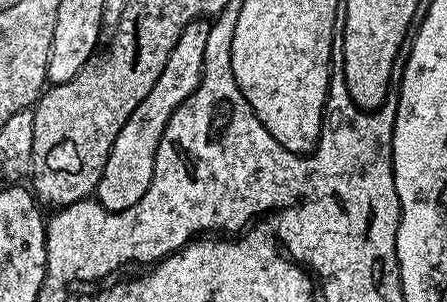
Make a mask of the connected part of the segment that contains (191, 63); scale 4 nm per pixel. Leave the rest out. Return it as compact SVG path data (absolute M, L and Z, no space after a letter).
M207 20L185 24L181 36L177 36L177 44L173 44L169 60L165 60L165 68L161 68L161 76L157 76L157 84L153 84L149 96L137 104L118 132L95 193L96 202L111 214L127 211L148 191L156 170L157 148L172 113L199 86L205 64L205 44L209 44L210 31L211 22Z

